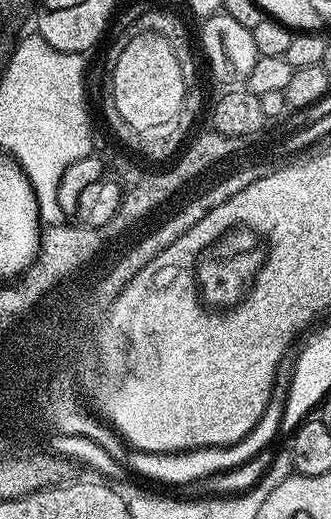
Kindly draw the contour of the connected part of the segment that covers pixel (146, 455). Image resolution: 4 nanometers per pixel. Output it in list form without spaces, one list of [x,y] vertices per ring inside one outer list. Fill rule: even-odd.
[[[285,366],[280,367],[278,374],[275,376],[275,388],[271,393],[271,400],[266,406],[265,414],[258,420],[257,426],[238,443],[229,447],[195,448],[193,451],[185,452],[151,452],[130,449],[128,456],[125,456],[128,469],[130,471],[131,469],[135,470],[145,478],[178,486],[245,463],[257,455],[259,451],[266,449],[271,444],[269,442],[274,438],[275,434],[280,433],[283,405],[290,385],[290,378],[290,369]]]

